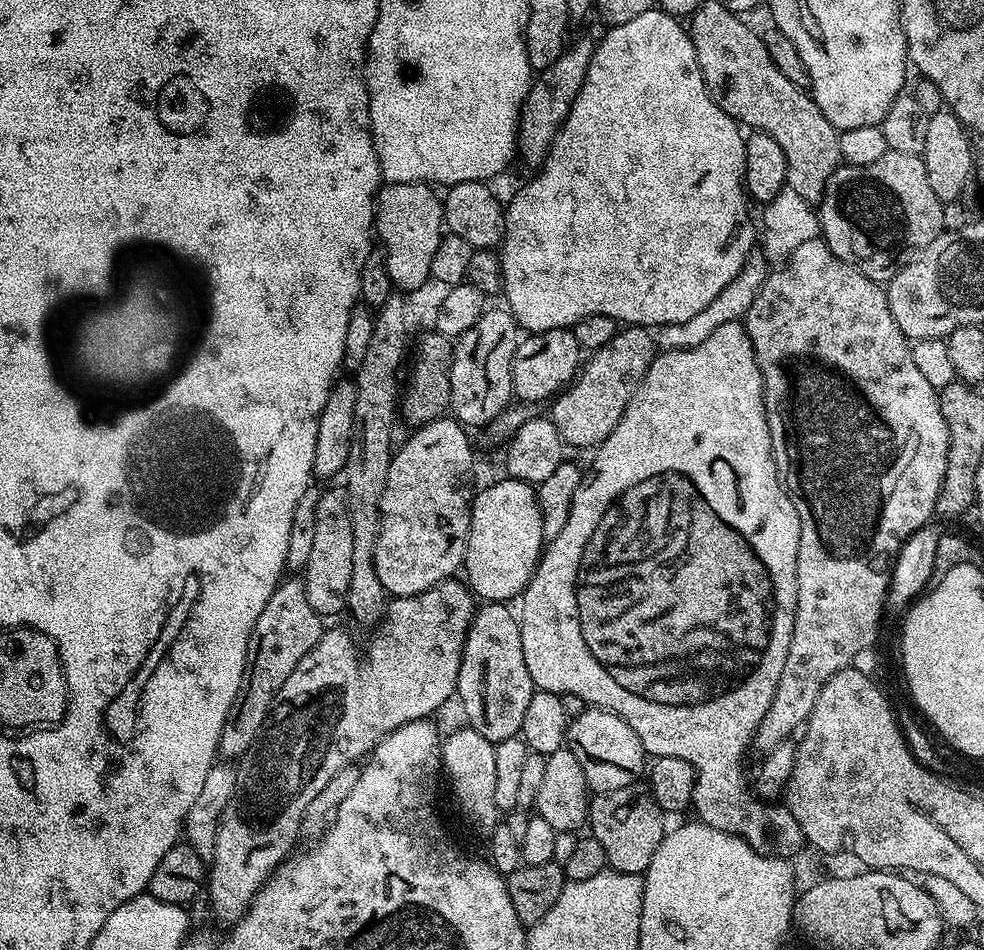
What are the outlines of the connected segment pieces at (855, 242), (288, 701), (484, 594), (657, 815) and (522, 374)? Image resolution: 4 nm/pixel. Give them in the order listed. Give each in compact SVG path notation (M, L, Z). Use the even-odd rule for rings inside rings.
M888 151L878 158L878 162L870 162L870 166L841 166L836 169L818 205L819 235L828 243L830 250L842 258L842 262L854 266L866 274L866 278L887 282L945 231L944 208L930 186L930 178L926 178L923 159L914 154Z
M459 579L444 580L441 584L435 584L430 590L419 592L413 596L397 596L387 605L383 620L380 621L376 632L372 636L372 641L364 648L364 656L360 653L358 645L352 641L352 636L348 632L343 632L340 628L329 627L318 642L318 646L314 646L314 650L310 650L310 654L306 654L306 658L302 658L302 662L298 662L298 666L294 666L294 670L290 674L290 678L286 678L286 682L282 686L279 697L272 706L272 713L268 716L266 727L260 731L252 749L249 750L246 758L241 759L238 764L236 774L236 795L232 798L232 803L224 812L223 818L218 826L218 834L214 842L214 854L210 861L210 867L206 872L206 896L208 892L208 900L212 903L212 912L220 920L228 920L227 922L235 922L241 920L246 909L252 905L254 897L260 893L260 888L272 877L272 873L289 859L290 853L293 851L292 843L301 835L300 823L303 815L310 802L318 797L318 794L325 789L327 782L338 770L342 770L347 764L355 764L363 761L365 757L371 753L376 744L382 737L388 736L394 730L398 730L398 726L402 726L406 722L414 722L415 720L427 720L436 712L448 699L456 696L456 683L458 682L458 670L462 666L462 654L464 653L464 643L468 637L468 631L472 625L472 617L474 615L474 596L471 591L463 583L459 584Z
M507 478L473 495L468 549L464 551L462 572L468 575L467 587L479 599L481 596L481 601L515 601L536 573L545 547L540 503L533 485L525 480Z
M637 782L630 786L622 786L622 790L593 795L586 824L591 836L602 842L602 850L606 850L608 868L614 872L638 876L650 866L654 850L658 850L658 846L664 840L666 835L664 820L665 813L660 811L651 788L647 783Z
M555 328L525 335L516 345L512 363L512 395L526 404L543 405L572 383L581 364L582 349L569 329Z

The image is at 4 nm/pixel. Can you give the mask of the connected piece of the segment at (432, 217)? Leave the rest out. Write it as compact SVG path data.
M385 183L376 194L374 236L384 253L393 289L404 294L418 290L431 277L430 262L434 262L438 242L446 232L444 206L436 192L435 187L426 184Z

